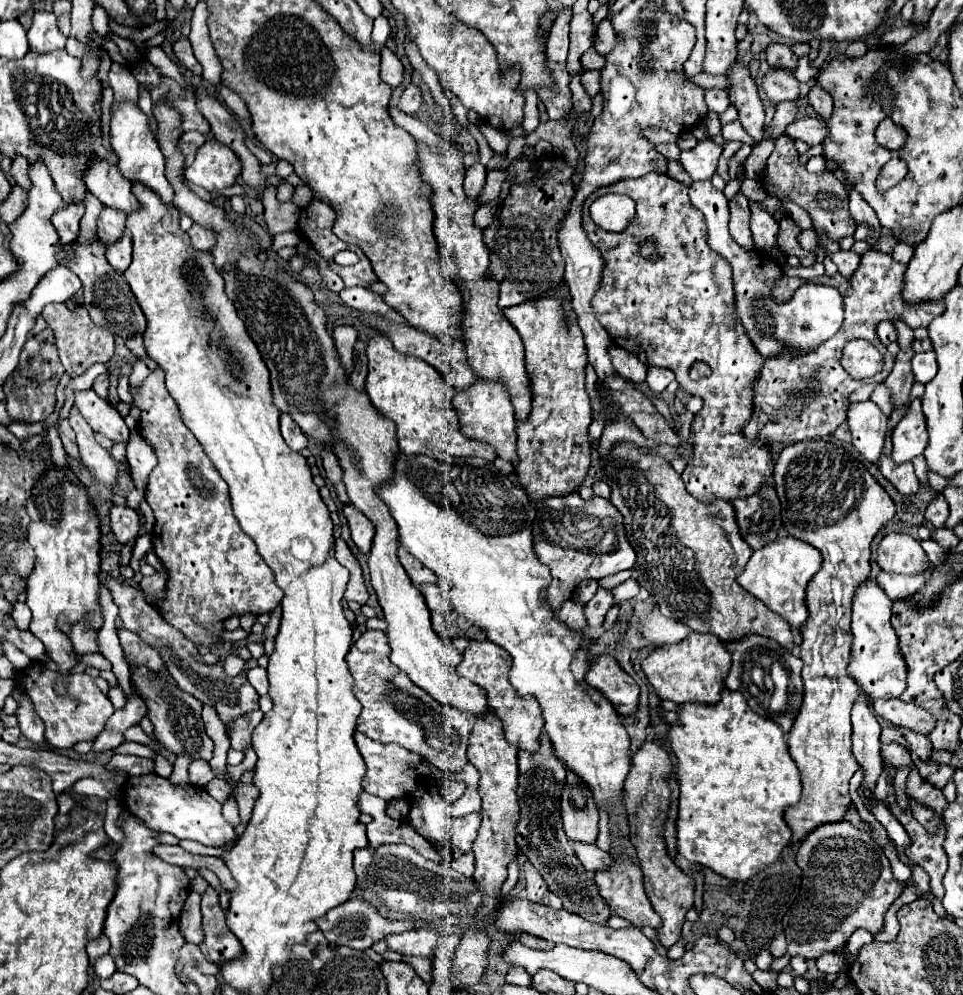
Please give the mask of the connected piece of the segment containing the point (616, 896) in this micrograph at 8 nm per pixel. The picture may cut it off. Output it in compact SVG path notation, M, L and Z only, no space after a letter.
M620 857L620 859L616 859L614 867L596 873L596 885L598 885L600 895L606 899L608 907L614 915L620 915L620 917L628 919L634 927L652 927L656 931L660 929L662 921L660 921L660 915L652 909L652 905L648 901L648 895L644 893L640 867L634 865L628 857Z

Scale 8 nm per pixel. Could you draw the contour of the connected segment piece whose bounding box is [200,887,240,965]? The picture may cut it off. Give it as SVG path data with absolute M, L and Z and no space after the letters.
M208 887L202 895L202 927L206 937L200 943L200 949L204 957L216 965L220 965L220 961L230 961L240 953L240 941L236 941L236 935L232 935L224 919L226 911L218 903L218 893Z

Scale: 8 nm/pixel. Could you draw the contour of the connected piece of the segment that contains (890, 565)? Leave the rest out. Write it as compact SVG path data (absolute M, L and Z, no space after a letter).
M888 533L878 545L876 563L882 571L912 575L924 571L928 559L920 547L920 541L916 541L912 535Z

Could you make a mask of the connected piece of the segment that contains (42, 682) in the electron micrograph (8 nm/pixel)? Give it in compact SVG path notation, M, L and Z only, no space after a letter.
M34 661L30 667L20 671L22 689L30 697L36 713L46 725L46 743L52 749L70 749L80 741L94 741L104 729L104 721L114 713L115 709L108 697L92 683L92 679L86 673L76 673L68 677L66 695L58 695L54 691L58 673L46 669L42 663Z

